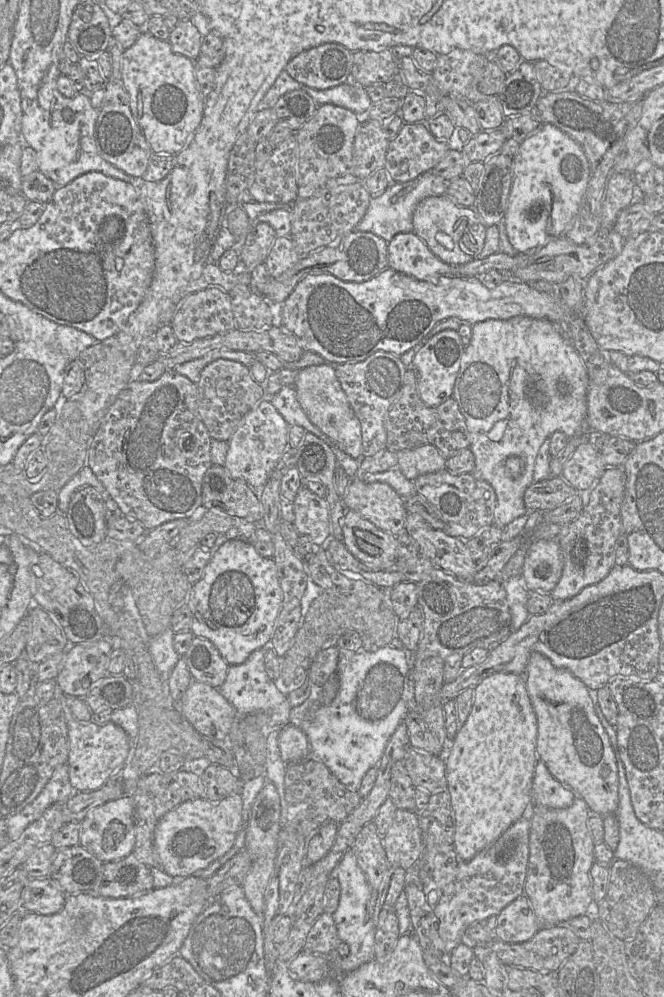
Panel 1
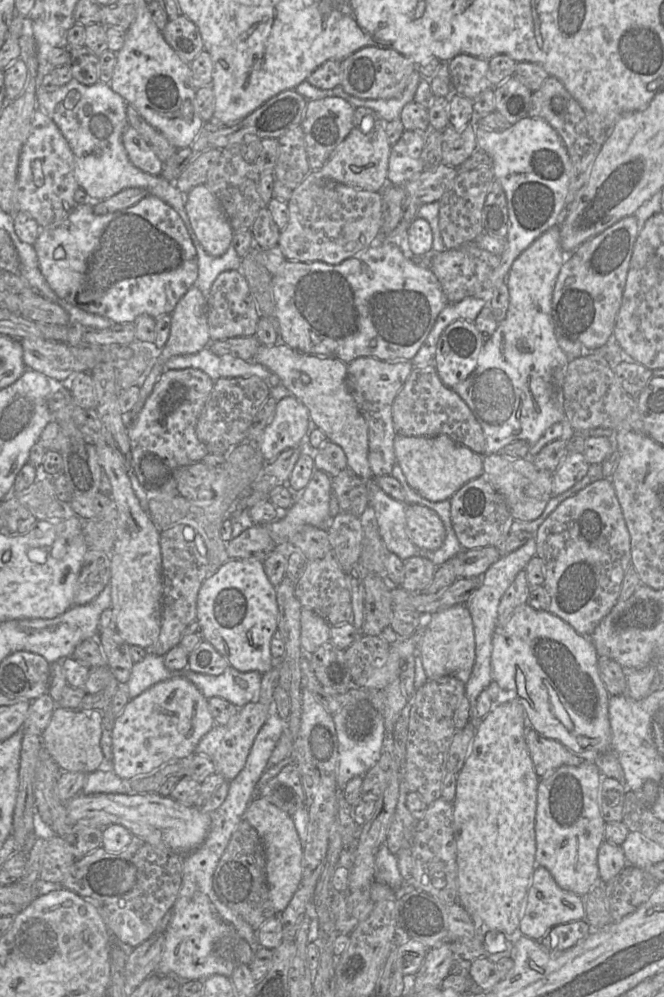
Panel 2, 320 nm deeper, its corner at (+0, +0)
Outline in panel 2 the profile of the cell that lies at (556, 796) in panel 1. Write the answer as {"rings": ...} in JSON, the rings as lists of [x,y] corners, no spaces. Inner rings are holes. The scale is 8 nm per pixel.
{"rings":[[[527,727],[526,744],[533,761],[534,770],[539,778],[549,775],[563,765],[580,765],[584,761],[592,761],[601,755],[598,752],[582,752],[574,754],[560,742],[541,735],[533,727]]]}

